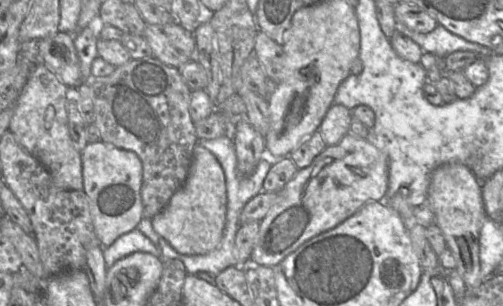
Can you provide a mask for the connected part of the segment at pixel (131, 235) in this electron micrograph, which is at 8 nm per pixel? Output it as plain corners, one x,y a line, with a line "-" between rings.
133,229
119,236
110,246
103,249
106,268
110,268
117,260
134,252
146,252
163,258
160,249
149,238
138,229

